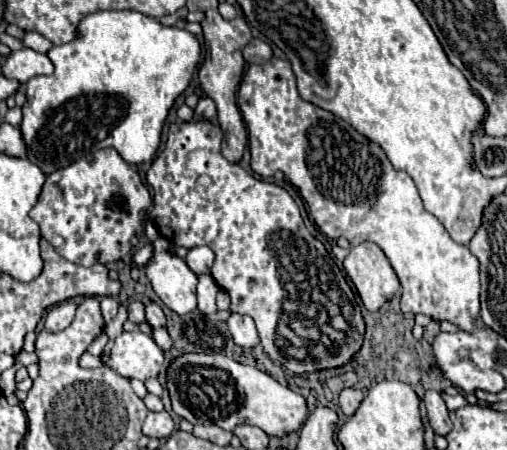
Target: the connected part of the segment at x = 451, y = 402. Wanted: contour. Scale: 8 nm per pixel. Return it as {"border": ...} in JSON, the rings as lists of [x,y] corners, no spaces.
{"border":[[[442,393],[442,397],[444,397],[446,407],[448,407],[450,411],[456,411],[456,409],[462,409],[464,405],[468,405],[468,401],[466,401],[466,397],[464,397],[462,393],[458,393],[458,395],[454,395],[454,397],[450,397],[450,395]]]}

